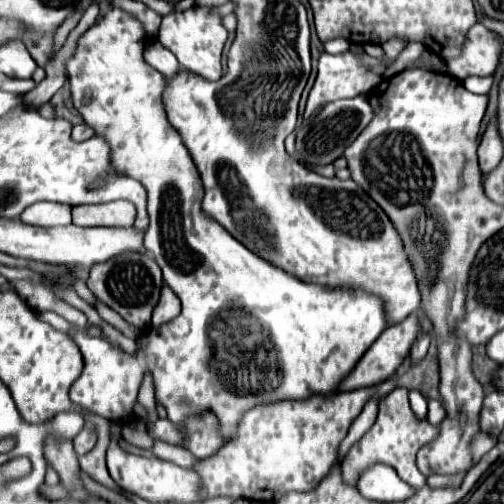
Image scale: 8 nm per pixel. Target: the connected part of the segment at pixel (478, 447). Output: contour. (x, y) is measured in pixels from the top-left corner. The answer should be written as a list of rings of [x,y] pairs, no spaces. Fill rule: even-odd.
[[[479,433],[479,435],[475,437],[475,441],[473,441],[473,461],[477,463],[495,443],[497,443],[495,437],[491,437],[491,435],[487,435],[487,433]]]

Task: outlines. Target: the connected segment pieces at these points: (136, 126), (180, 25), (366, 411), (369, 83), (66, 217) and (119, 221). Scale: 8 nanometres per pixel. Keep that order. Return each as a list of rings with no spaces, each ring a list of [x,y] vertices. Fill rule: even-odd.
[[[111,9],[79,39],[75,55],[67,61],[67,77],[75,109],[95,135],[101,135],[111,149],[111,169],[139,179],[147,189],[151,225],[145,233],[145,245],[161,267],[165,283],[181,299],[183,309],[169,323],[143,329],[135,355],[125,353],[99,337],[87,337],[75,327],[75,343],[83,353],[85,367],[71,387],[71,401],[113,423],[125,425],[135,421],[133,407],[137,403],[139,387],[145,373],[151,373],[155,399],[167,409],[171,423],[179,425],[179,421],[191,413],[211,411],[219,417],[219,425],[223,425],[223,441],[231,441],[231,437],[235,437],[235,429],[239,427],[239,417],[255,405],[285,399],[295,401],[311,395],[333,395],[343,377],[347,377],[359,357],[387,327],[385,309],[379,297],[359,289],[351,291],[345,287],[323,287],[299,281],[247,251],[245,245],[223,229],[223,225],[205,217],[201,209],[203,183],[199,171],[185,149],[181,135],[167,121],[163,109],[163,89],[167,81],[143,59],[145,41],[147,35],[135,17],[121,9]],[[273,349],[277,351],[277,365],[271,365]]]
[[[191,7],[163,17],[157,41],[161,41],[191,73],[207,81],[217,81],[221,77],[221,53],[227,41],[227,29],[221,25],[219,15],[211,15],[211,7]]]
[[[371,399],[371,401],[365,403],[361,415],[353,421],[347,437],[343,439],[343,443],[341,443],[341,447],[339,447],[339,459],[343,459],[343,457],[347,455],[347,451],[349,451],[349,447],[351,447],[355,441],[359,441],[361,435],[375,423],[375,417],[377,417],[377,399]]]
[[[351,51],[341,53],[341,55],[323,53],[323,55],[319,57],[317,77],[306,102],[303,114],[304,121],[307,122],[319,107],[323,107],[323,105],[327,105],[327,103],[331,103],[331,101],[337,101],[337,99],[349,99],[349,97],[357,97],[357,95],[361,95],[361,93],[367,93],[367,91],[371,91],[379,81],[381,81],[381,77],[375,75],[373,71],[369,71]]]
[[[35,203],[21,213],[21,221],[39,227],[55,227],[71,223],[71,205],[63,203]]]
[[[113,201],[103,205],[79,205],[73,207],[75,225],[93,227],[131,227],[135,221],[135,205],[129,201]]]

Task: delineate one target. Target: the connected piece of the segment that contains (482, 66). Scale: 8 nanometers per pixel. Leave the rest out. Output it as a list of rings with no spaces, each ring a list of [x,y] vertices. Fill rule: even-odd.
[[[475,23],[467,33],[461,55],[447,63],[449,75],[457,77],[459,81],[471,75],[493,75],[499,65],[501,51],[503,41],[499,41],[499,35],[495,31],[489,31],[485,25]]]

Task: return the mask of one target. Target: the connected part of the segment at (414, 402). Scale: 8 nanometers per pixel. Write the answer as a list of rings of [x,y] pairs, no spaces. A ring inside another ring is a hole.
[[[411,391],[411,409],[417,419],[423,419],[427,415],[427,401],[419,391]]]

